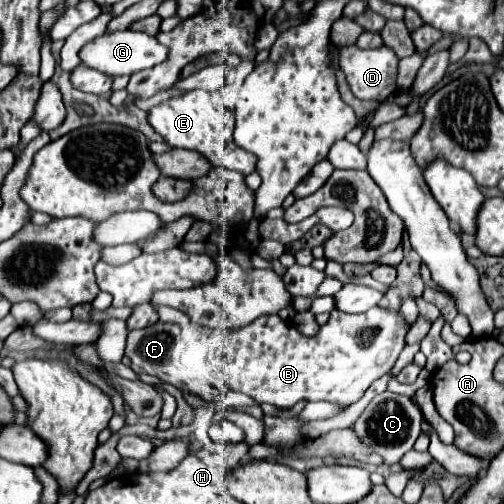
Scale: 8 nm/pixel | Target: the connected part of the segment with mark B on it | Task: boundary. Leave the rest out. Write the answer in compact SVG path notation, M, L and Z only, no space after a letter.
M377 306L365 314L343 314L333 310L329 322L321 326L319 334L313 338L299 334L291 322L283 322L279 316L261 316L253 320L253 324L241 328L239 332L221 334L209 328L199 328L199 334L211 336L209 340L219 344L215 348L217 356L213 368L215 368L215 376L221 382L225 382L229 390L243 392L257 402L275 404L279 408L291 408L299 400L307 400L307 402L325 400L341 408L347 408L349 404L357 402L377 378L385 376L393 368L393 364L397 362L405 346L407 326L403 324L399 312L389 312Z

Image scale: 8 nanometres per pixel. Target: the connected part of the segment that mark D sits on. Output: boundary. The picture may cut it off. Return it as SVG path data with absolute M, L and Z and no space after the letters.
M355 44L349 48L339 48L339 66L345 72L345 78L353 96L359 100L387 100L391 94L395 94L397 64L399 64L397 54L387 46L375 48L375 50L361 50Z

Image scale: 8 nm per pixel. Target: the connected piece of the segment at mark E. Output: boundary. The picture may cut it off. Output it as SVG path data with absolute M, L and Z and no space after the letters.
M191 90L179 98L161 102L159 106L149 110L149 124L173 148L195 150L201 156L205 156L213 166L223 166L227 170L235 170L241 174L255 172L257 156L241 150L233 142L235 114L227 108L215 106L215 102L207 90Z

